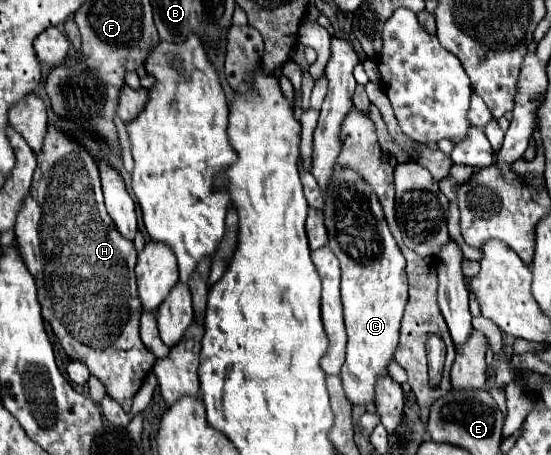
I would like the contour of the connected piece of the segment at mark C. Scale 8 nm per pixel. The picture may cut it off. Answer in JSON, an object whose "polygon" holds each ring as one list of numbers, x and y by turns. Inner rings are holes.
{"polygon":[[335,165,325,191,325,227,329,235,329,249,341,263,341,301,343,317,347,329,347,359,341,369,343,387,347,399,353,405,369,405,375,399,375,383,379,375,387,373,387,365,393,359,397,341,399,341,399,323,403,309,407,305,407,277,405,277,405,257,401,255,383,215,383,209,377,201,375,191,367,185,353,169]]}

